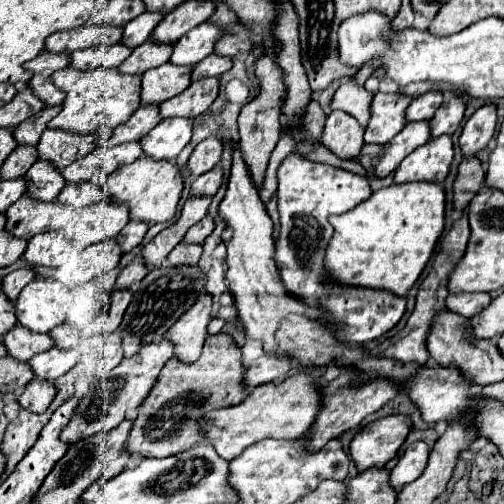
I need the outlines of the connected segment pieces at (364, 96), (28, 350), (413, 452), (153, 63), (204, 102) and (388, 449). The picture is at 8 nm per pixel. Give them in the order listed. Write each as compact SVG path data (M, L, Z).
M352 78L342 80L342 86L336 90L330 108L332 110L344 110L352 114L360 126L368 126L370 120L370 104L372 104L372 94L366 88L360 88L352 82Z
M18 324L4 336L2 342L6 346L8 356L12 356L18 362L26 362L34 354L40 354L52 348L48 334L30 334L28 330L22 330L22 326Z
M414 442L406 448L406 452L400 456L398 464L392 468L392 486L396 490L400 490L404 484L416 480L428 462L428 452L430 446L426 442Z
M144 42L142 46L134 48L132 54L118 66L122 74L144 74L150 68L162 66L170 60L172 54L172 44L154 44L154 42Z
M202 78L192 82L178 96L162 102L160 116L162 118L188 118L194 120L202 114L218 96L218 78Z
M392 414L366 424L350 444L350 454L358 470L390 462L398 454L410 430L412 422L404 414Z

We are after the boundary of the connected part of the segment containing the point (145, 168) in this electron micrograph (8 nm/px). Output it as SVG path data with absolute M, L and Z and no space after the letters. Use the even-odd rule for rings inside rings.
M138 158L132 164L114 170L108 176L110 202L124 204L130 210L130 218L134 222L146 222L146 224L168 222L174 218L176 204L182 194L182 186L184 186L182 174L172 160Z

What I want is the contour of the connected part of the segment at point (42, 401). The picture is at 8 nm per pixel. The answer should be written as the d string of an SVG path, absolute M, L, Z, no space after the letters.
M34 378L24 388L24 392L18 396L18 404L20 404L20 408L24 408L28 412L42 414L54 400L54 394L56 394L56 390L54 390L52 382L42 382L42 380Z

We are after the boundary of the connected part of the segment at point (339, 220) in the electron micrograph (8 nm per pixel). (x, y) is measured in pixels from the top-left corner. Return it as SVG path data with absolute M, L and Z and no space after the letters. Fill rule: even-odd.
M436 182L392 184L342 216L332 216L334 236L326 248L328 278L348 286L384 288L404 296L426 268L444 232L446 190Z

